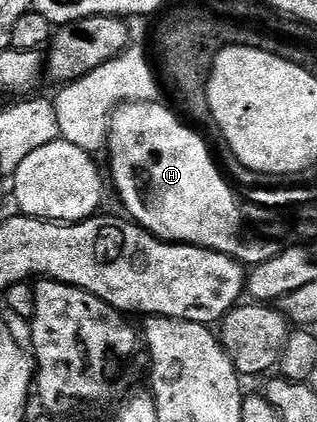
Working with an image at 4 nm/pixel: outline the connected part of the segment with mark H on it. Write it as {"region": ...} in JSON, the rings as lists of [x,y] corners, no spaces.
{"region":[[[157,100],[153,101],[128,101],[125,105],[120,105],[110,116],[109,132],[106,134],[105,148],[110,151],[110,173],[108,169],[108,177],[114,180],[114,189],[118,192],[118,197],[122,200],[122,205],[127,209],[129,220],[139,224],[146,229],[154,237],[158,237],[162,241],[173,241],[183,245],[199,245],[205,249],[211,249],[217,253],[223,253],[229,257],[234,257],[241,261],[243,266],[253,267],[264,263],[268,259],[272,259],[280,252],[279,246],[274,246],[272,242],[265,241],[262,237],[253,237],[244,224],[244,213],[240,208],[238,209],[238,201],[234,198],[234,193],[230,190],[228,182],[222,178],[222,173],[218,170],[218,165],[214,162],[214,157],[210,154],[208,146],[202,142],[202,137],[198,133],[193,133],[172,110],[166,105],[158,105]]]}

